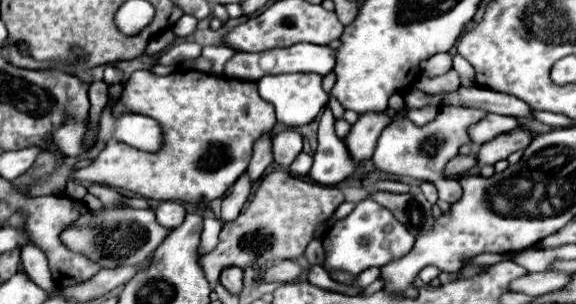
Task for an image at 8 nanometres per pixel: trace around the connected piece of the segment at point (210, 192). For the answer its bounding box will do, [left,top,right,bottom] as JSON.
[74,71,276,203]

